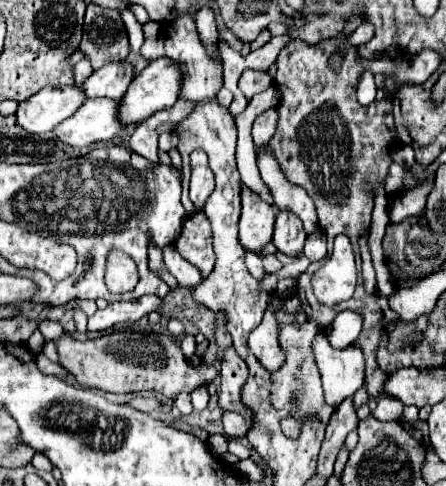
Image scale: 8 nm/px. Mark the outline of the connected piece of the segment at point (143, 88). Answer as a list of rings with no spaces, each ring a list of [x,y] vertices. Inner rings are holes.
[[[159,57],[155,61],[151,61],[135,79],[133,85],[129,85],[129,91],[125,93],[125,97],[121,99],[121,121],[125,125],[129,123],[139,123],[141,119],[151,117],[153,113],[161,111],[161,109],[169,109],[171,105],[175,105],[175,101],[179,99],[181,93],[181,85],[183,85],[183,75],[179,69],[179,63],[169,59],[169,57]]]

